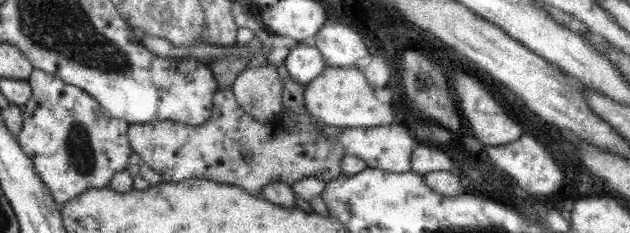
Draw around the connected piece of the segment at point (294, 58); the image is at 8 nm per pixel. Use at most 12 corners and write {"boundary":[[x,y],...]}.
{"boundary":[[299,44],[285,60],[289,78],[307,85],[327,67],[315,46]]}

